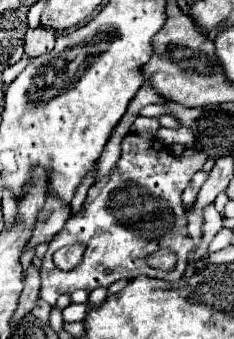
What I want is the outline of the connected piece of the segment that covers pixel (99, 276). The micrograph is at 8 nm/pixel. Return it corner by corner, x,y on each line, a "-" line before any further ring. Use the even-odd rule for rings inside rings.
132,132
126,134
116,166
110,170
108,176
96,180
90,186
80,212
66,222
56,238
52,238
40,268
40,298
54,306
58,296
62,294
72,294
76,290
92,292
94,288
110,286
120,278
136,278
142,274
178,282
184,276
184,270
188,266
188,252
192,250
192,242
188,242
186,230
188,220
184,218
186,212
182,212
180,196
192,176
202,170
206,160
208,156
204,152
174,158
166,148
156,148
154,140
-
76,242
88,244
82,262
68,272
58,270
52,262
52,254
58,248
-
158,248
172,248
178,254
178,264
172,272
160,272
146,264
146,256
156,252

